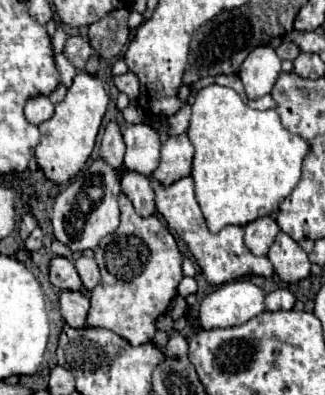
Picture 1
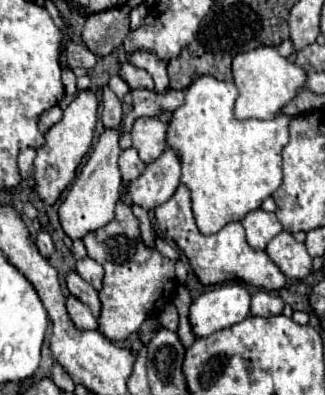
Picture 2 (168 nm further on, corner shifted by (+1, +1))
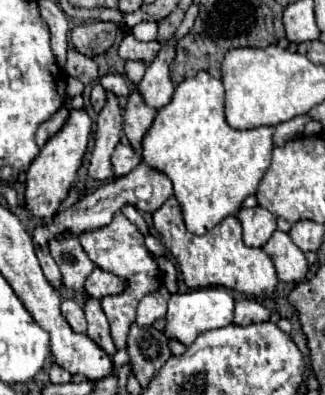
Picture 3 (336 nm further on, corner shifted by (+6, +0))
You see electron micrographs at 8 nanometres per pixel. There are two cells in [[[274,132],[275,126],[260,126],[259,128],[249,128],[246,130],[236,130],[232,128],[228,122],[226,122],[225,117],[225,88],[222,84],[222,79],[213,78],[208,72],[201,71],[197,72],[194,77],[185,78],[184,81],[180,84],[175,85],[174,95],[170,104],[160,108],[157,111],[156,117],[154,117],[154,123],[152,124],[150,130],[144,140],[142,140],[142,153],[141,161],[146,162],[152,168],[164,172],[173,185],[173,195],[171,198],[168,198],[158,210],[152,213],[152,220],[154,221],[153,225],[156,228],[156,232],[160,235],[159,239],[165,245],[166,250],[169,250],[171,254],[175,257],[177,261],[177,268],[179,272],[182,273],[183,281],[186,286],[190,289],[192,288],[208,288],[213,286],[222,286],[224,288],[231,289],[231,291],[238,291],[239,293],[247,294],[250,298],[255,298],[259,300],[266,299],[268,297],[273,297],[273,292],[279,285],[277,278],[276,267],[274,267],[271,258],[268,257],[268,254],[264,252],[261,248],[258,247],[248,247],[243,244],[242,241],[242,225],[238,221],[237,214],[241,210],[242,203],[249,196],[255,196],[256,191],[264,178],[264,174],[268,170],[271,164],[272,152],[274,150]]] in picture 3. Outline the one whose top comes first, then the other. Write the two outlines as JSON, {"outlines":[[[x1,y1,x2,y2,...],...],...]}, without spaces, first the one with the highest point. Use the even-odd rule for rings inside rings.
{"outlines":[[[201,71,197,72,194,77,185,78,180,84,175,85,174,95,172,96,170,104,157,111,156,117,154,117,154,123,150,130,148,130,146,136,144,136,144,140,142,140,141,161,146,162,146,164,149,164,152,168,156,168,156,170,160,170,160,172,164,172,164,174,170,178,173,185,173,195,178,199,180,204,186,229,192,232,192,234,203,235,206,234,206,232,210,232,212,228,220,224,227,216,237,216,239,210,243,207,242,203,244,203,244,200,249,196,256,195,260,182,262,182,262,178,264,178,264,174,266,174,271,164,272,152,275,147,274,132,275,126,260,126,259,128,249,128,246,130,236,130,232,128,228,122,226,122,225,88,222,84,222,79,213,78,208,72]],[[172,195,152,213,152,220,160,235,159,239,175,257,183,281,190,289,222,286,259,300,273,297,273,292,280,283,276,267,262,247,248,247,243,244,242,225,237,216,227,216,206,234,192,234,186,229,178,199]]]}

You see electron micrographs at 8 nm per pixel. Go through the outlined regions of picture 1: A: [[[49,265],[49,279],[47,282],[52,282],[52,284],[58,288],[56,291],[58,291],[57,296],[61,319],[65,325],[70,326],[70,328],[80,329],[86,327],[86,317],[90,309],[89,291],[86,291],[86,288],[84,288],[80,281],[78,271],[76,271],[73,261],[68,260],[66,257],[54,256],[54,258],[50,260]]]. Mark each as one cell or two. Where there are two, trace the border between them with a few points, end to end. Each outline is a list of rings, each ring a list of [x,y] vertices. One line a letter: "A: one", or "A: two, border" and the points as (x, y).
A: two, border (85, 291), (81, 289), (64, 289), (58, 292)

